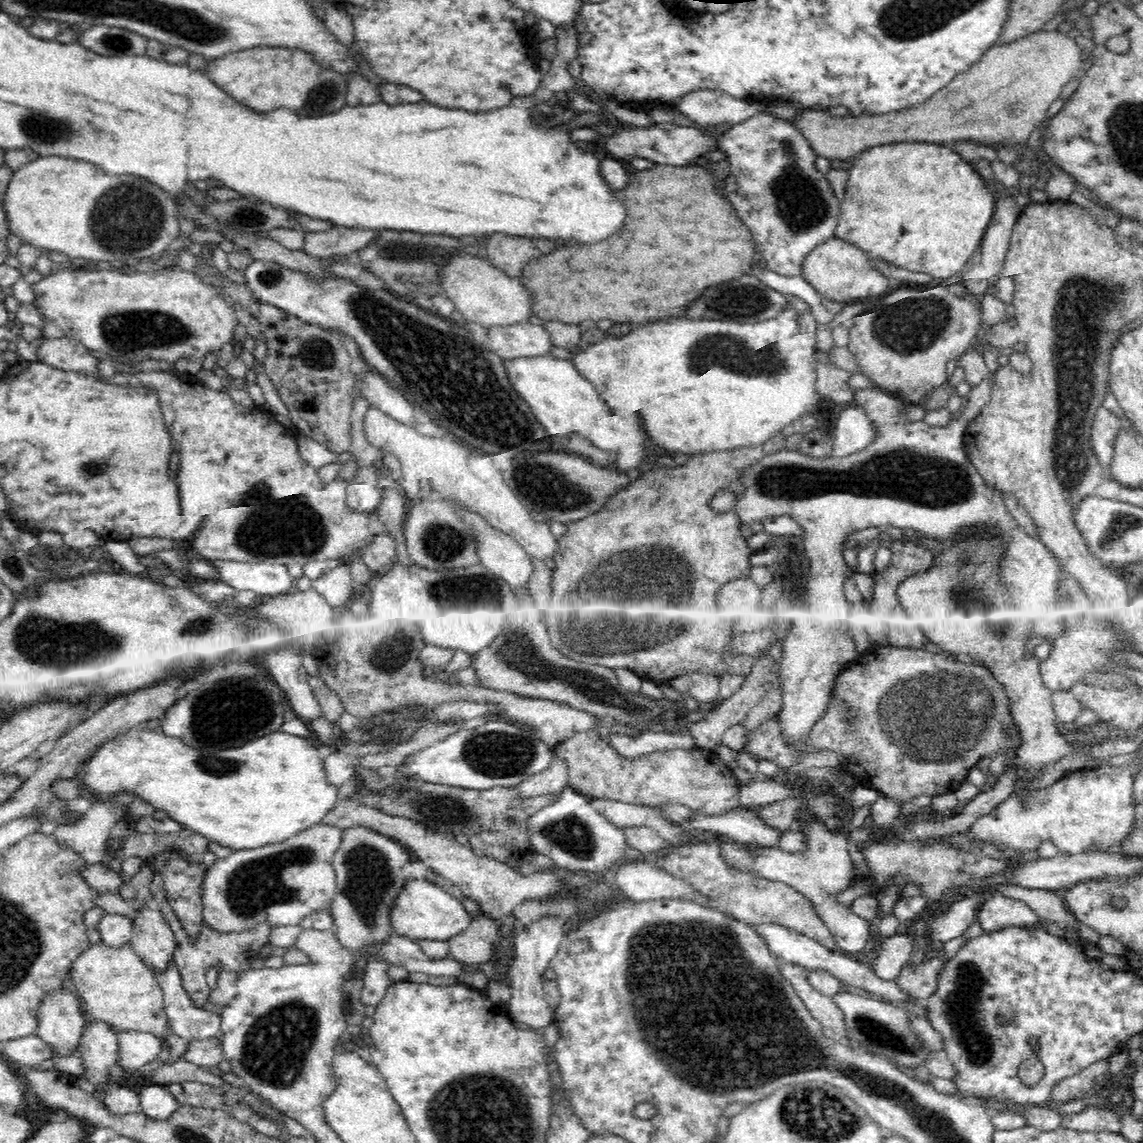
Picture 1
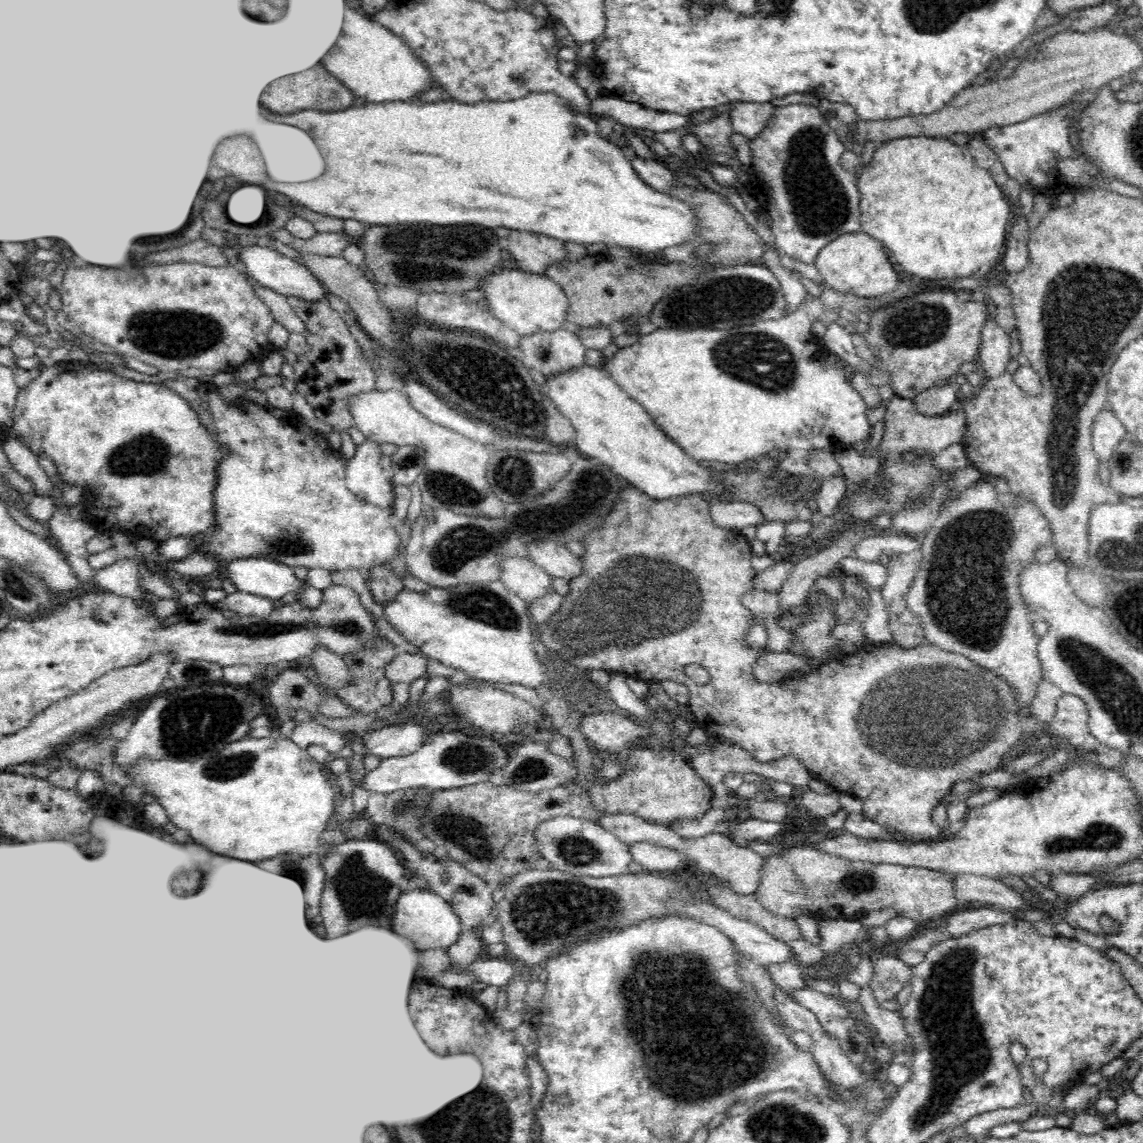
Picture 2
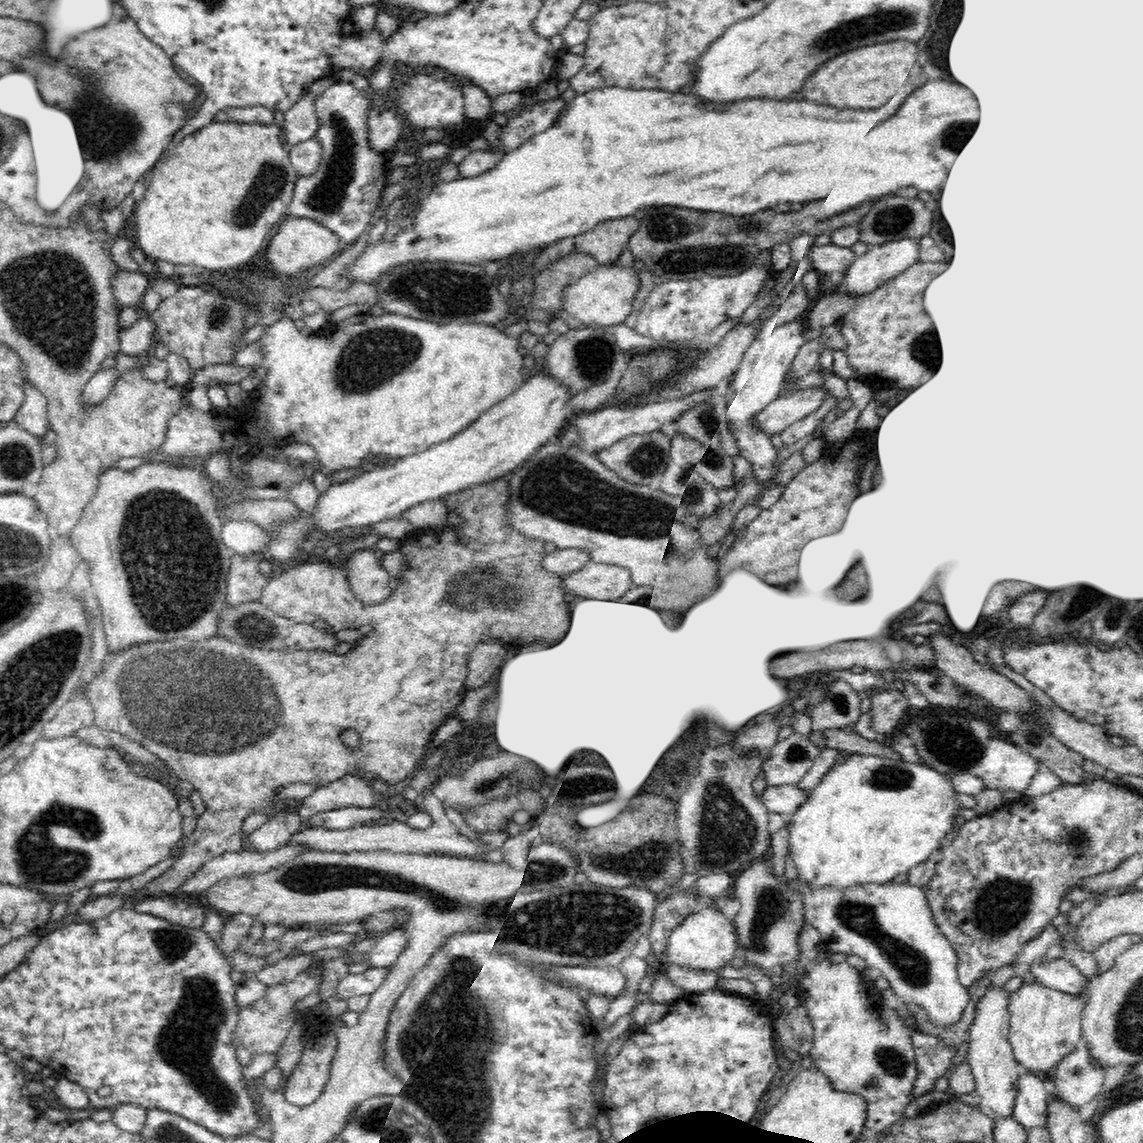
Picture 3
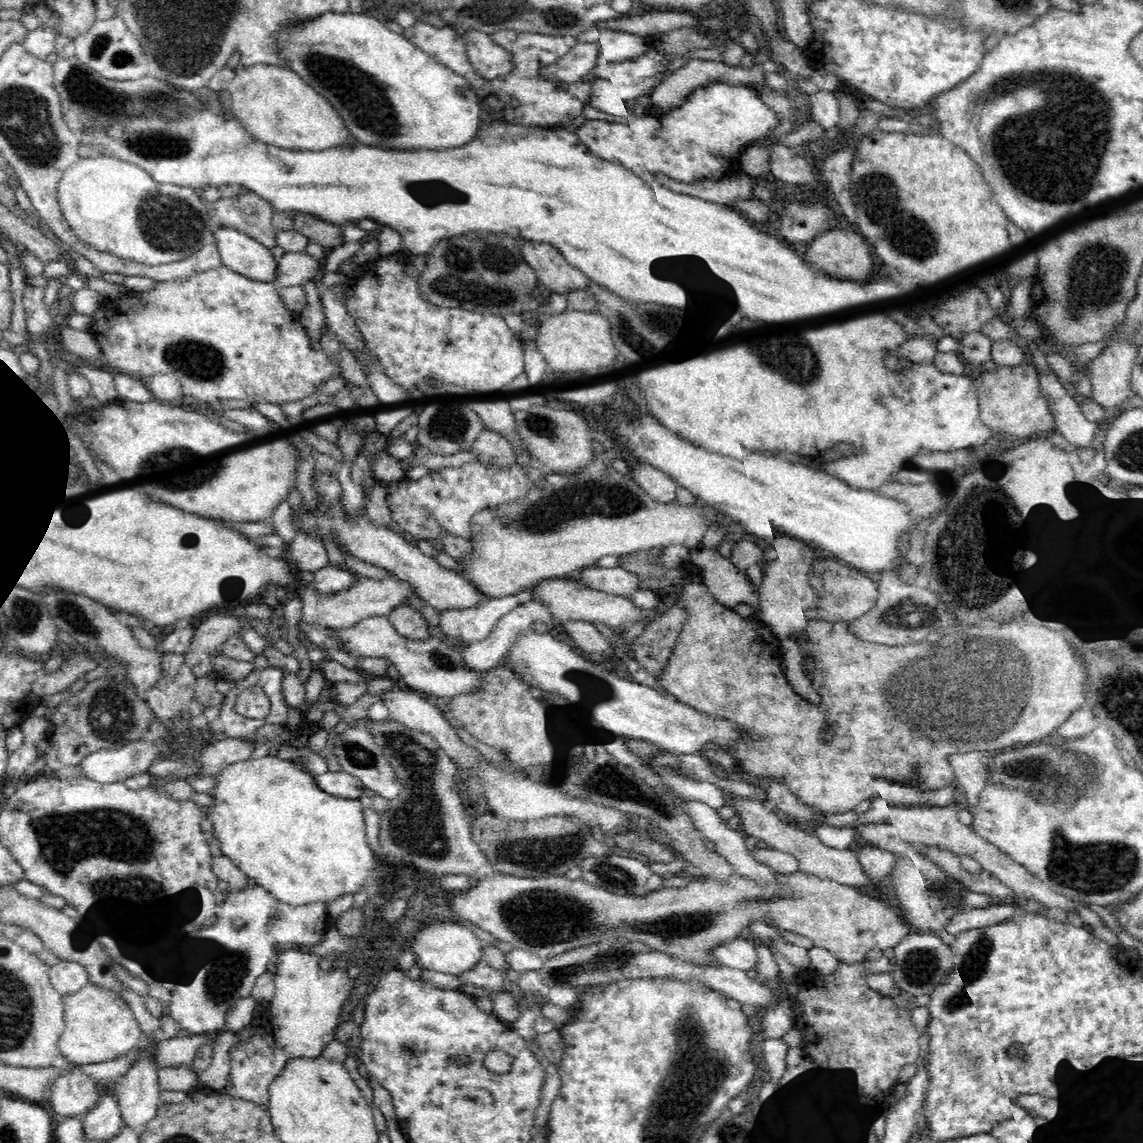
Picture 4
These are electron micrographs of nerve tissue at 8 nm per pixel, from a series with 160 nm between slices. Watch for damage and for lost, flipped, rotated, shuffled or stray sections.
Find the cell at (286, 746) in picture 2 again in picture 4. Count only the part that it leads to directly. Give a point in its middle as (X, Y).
(304, 847)

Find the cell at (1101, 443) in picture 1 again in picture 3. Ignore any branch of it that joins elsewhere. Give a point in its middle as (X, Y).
(31, 415)

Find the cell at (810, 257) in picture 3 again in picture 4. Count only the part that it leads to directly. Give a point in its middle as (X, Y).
(294, 269)

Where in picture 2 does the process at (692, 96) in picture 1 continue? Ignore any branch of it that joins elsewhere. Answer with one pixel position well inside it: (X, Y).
(750, 119)

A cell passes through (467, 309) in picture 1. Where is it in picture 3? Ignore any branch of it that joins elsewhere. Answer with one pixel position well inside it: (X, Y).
(601, 298)

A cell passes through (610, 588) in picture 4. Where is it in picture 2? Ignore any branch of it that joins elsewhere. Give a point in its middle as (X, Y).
(554, 558)

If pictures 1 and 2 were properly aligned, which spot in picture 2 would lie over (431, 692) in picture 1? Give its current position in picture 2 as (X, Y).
(414, 696)

